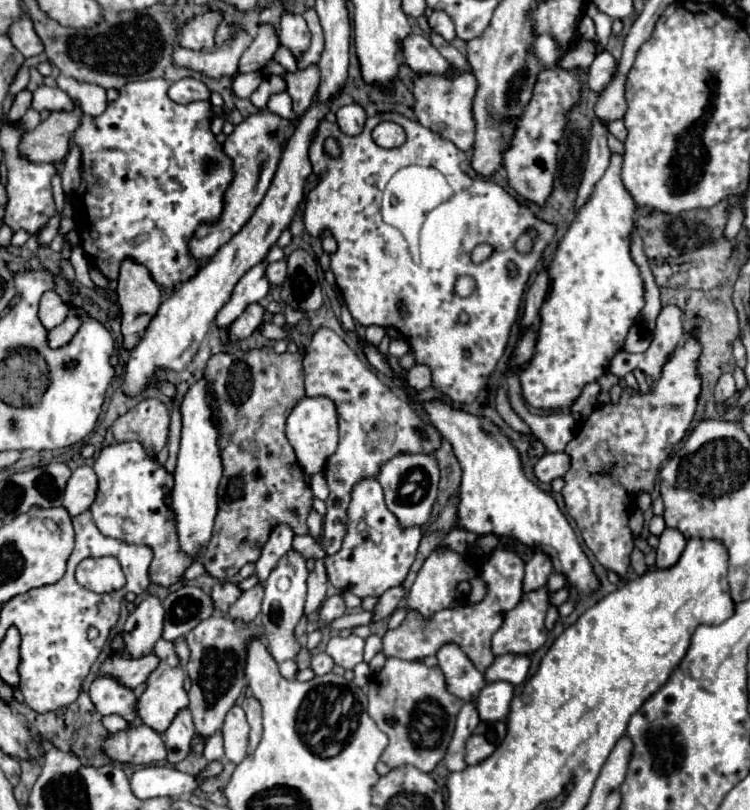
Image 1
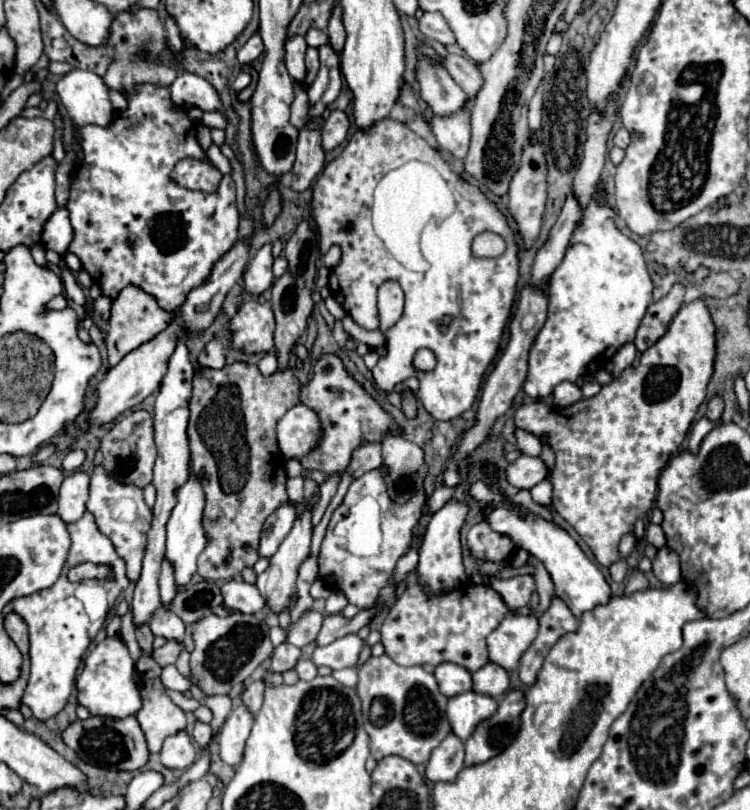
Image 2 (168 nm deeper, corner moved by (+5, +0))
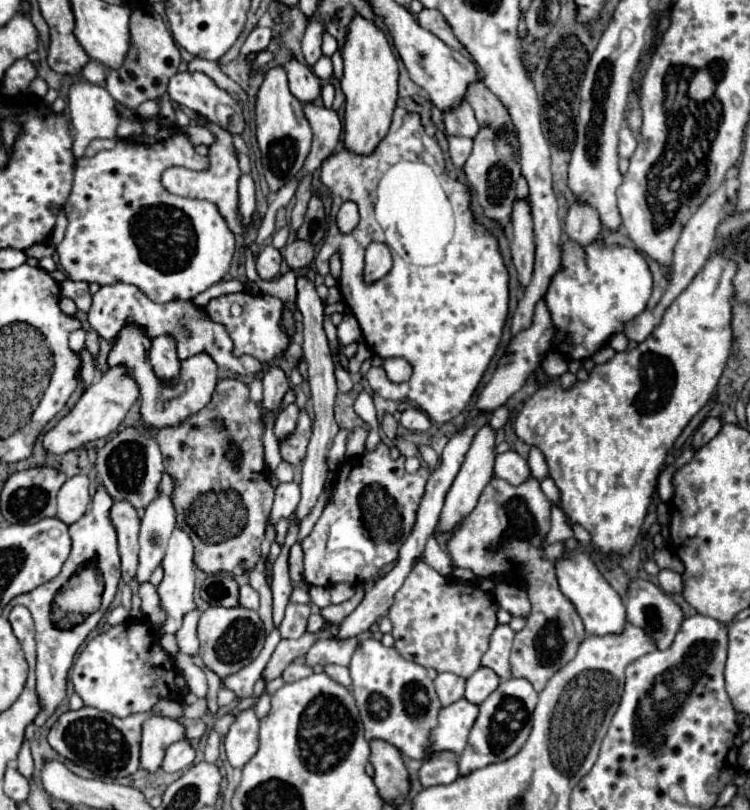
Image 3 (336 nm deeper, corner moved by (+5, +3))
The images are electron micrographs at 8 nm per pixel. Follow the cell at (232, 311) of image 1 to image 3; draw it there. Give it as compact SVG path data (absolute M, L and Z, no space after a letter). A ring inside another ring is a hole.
M266 246L256 260L256 270L260 274L262 280L272 280L278 272L280 272L280 264L282 264L282 254L280 250L276 250L274 246Z

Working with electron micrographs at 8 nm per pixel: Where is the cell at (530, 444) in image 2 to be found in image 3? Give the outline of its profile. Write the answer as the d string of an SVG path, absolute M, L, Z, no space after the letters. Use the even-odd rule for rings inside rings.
M532 448L530 450L530 458L528 458L528 466L530 466L530 472L536 480L544 480L548 478L548 466L546 466L546 460L542 456L542 452L538 448Z

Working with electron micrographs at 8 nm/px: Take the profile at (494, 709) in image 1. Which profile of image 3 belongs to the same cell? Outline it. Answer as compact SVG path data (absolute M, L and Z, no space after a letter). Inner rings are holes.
M464 698L458 700L456 704L450 704L448 708L442 708L438 716L438 726L430 732L428 754L454 752L456 756L460 756L468 742L468 732L476 716L478 706L470 704Z

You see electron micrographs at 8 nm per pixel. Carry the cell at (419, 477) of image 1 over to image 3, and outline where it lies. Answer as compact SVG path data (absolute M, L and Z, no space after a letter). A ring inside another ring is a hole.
M384 414L382 422L380 422L380 428L386 432L388 438L394 438L396 436L396 428L398 428L398 422L394 420L392 414Z

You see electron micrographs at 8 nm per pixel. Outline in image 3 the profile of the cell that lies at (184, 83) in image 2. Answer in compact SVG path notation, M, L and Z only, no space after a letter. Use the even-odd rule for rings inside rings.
M178 72L176 76L172 76L168 84L168 96L172 102L206 116L214 124L220 124L218 106L228 106L232 110L228 116L228 132L242 134L244 130L240 104L202 72Z

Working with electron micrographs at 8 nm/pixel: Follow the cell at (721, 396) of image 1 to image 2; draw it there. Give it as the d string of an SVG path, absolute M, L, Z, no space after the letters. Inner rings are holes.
M714 395L710 401L708 401L708 407L706 407L706 417L710 419L718 419L724 411L724 399L722 395Z

